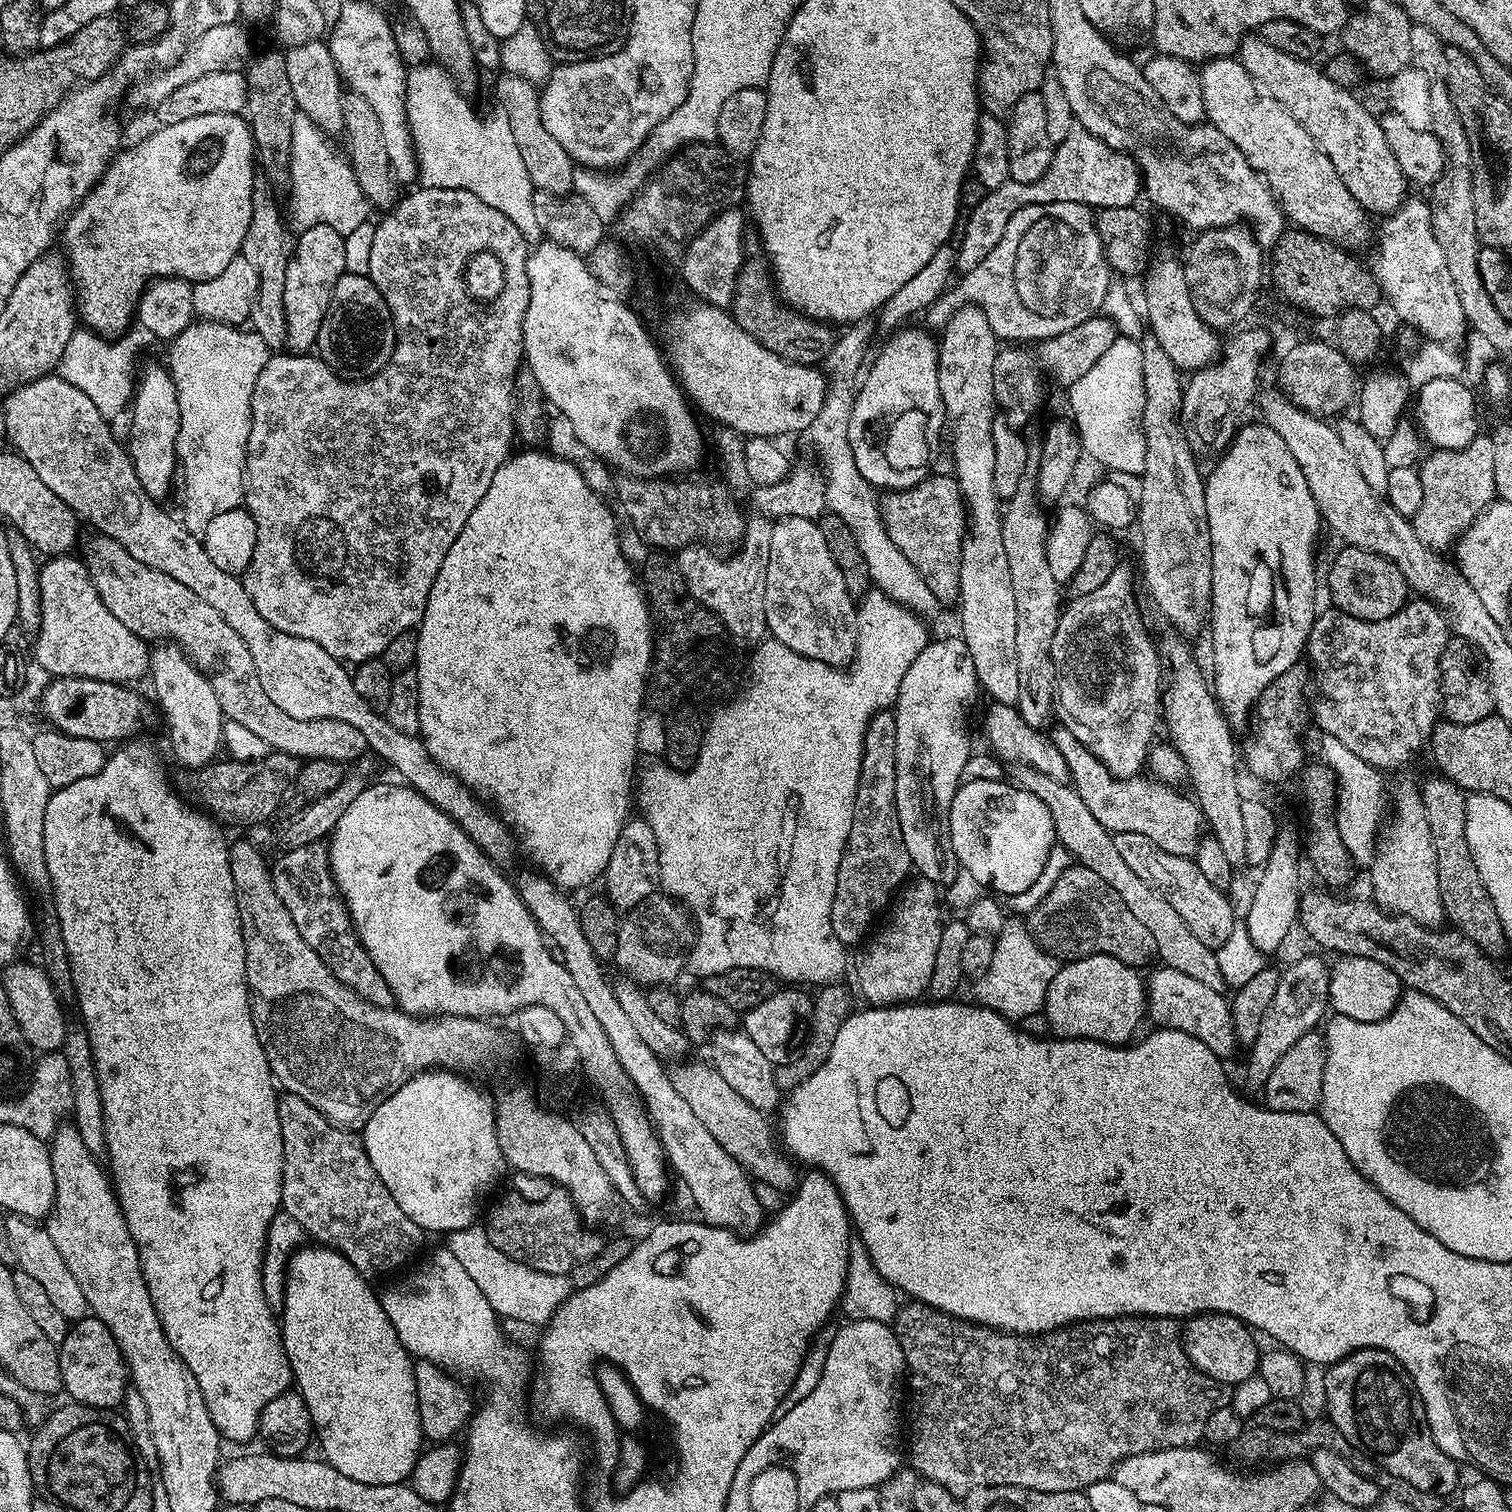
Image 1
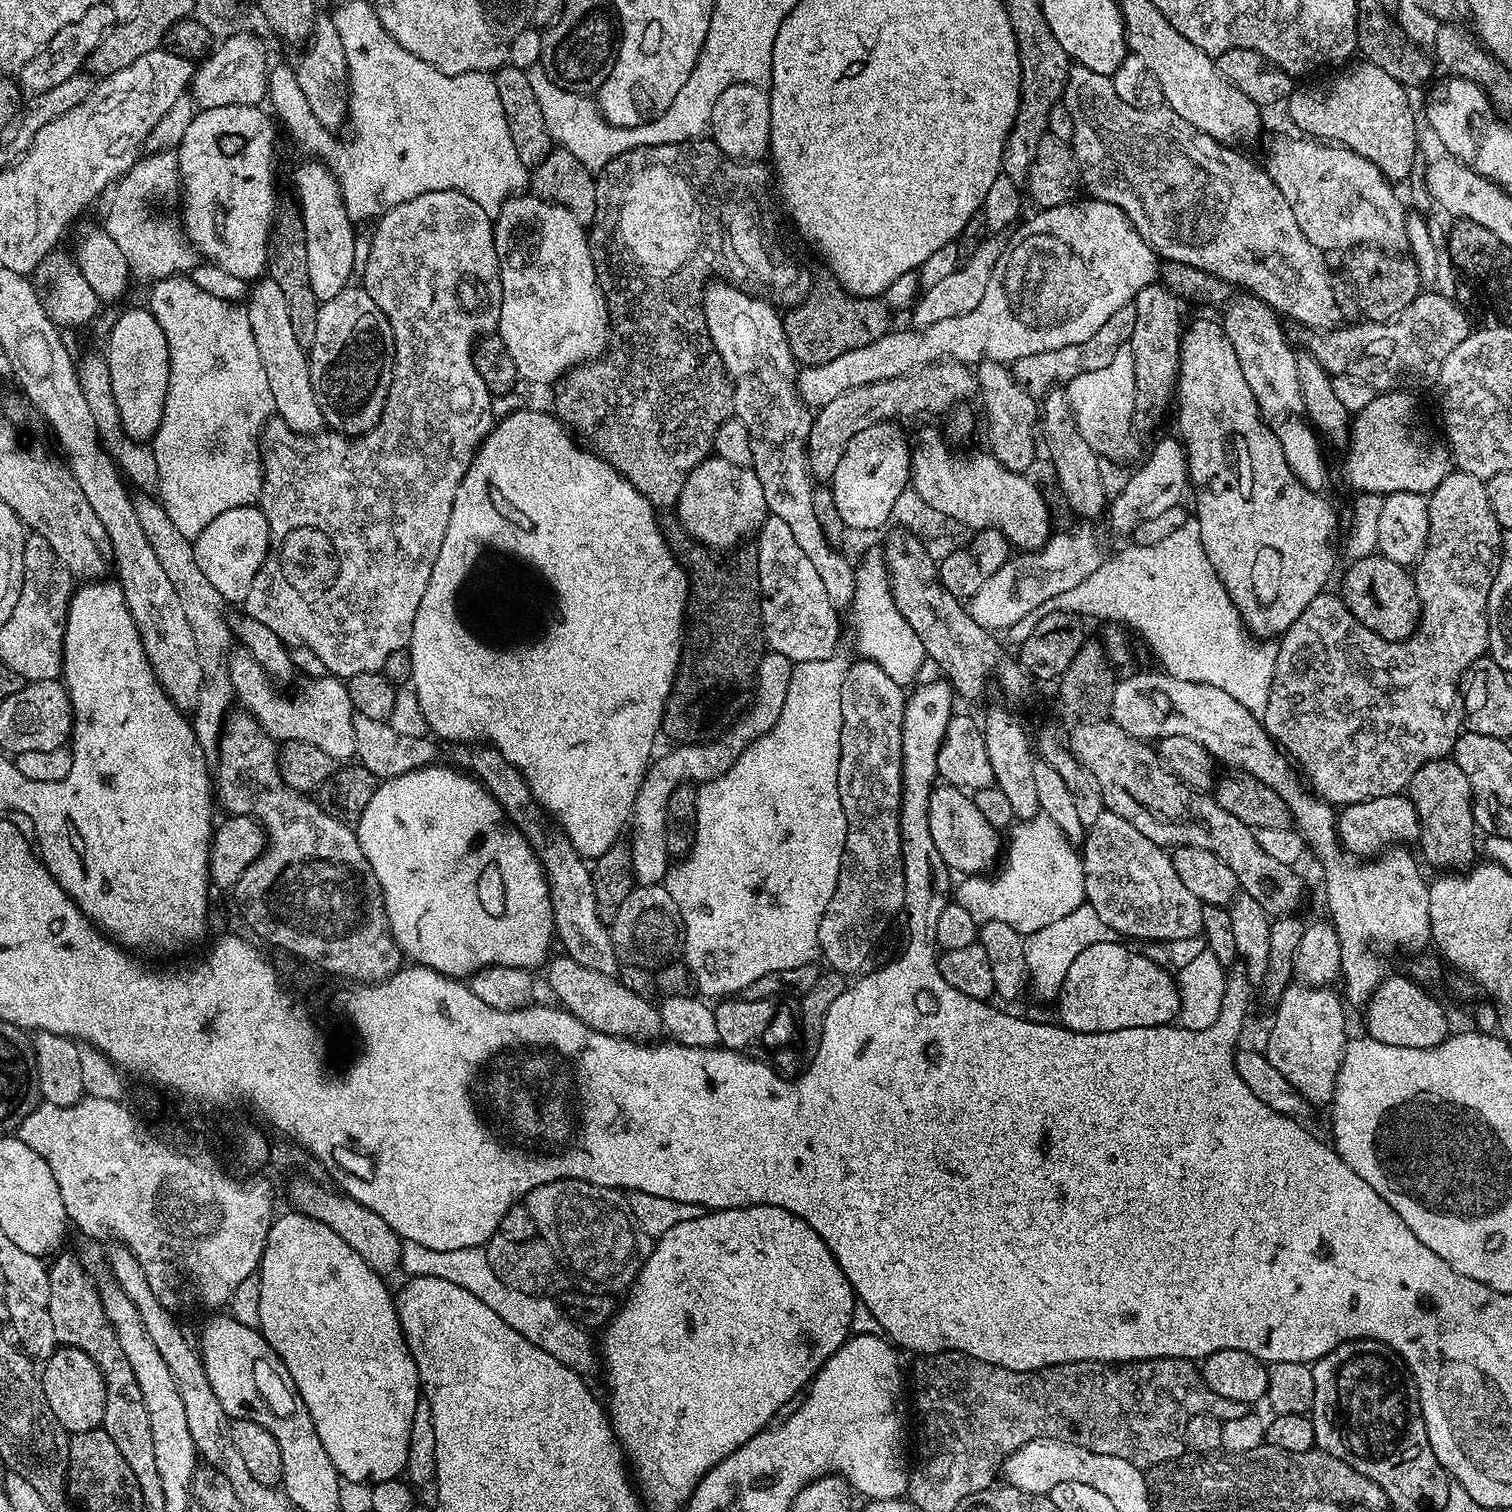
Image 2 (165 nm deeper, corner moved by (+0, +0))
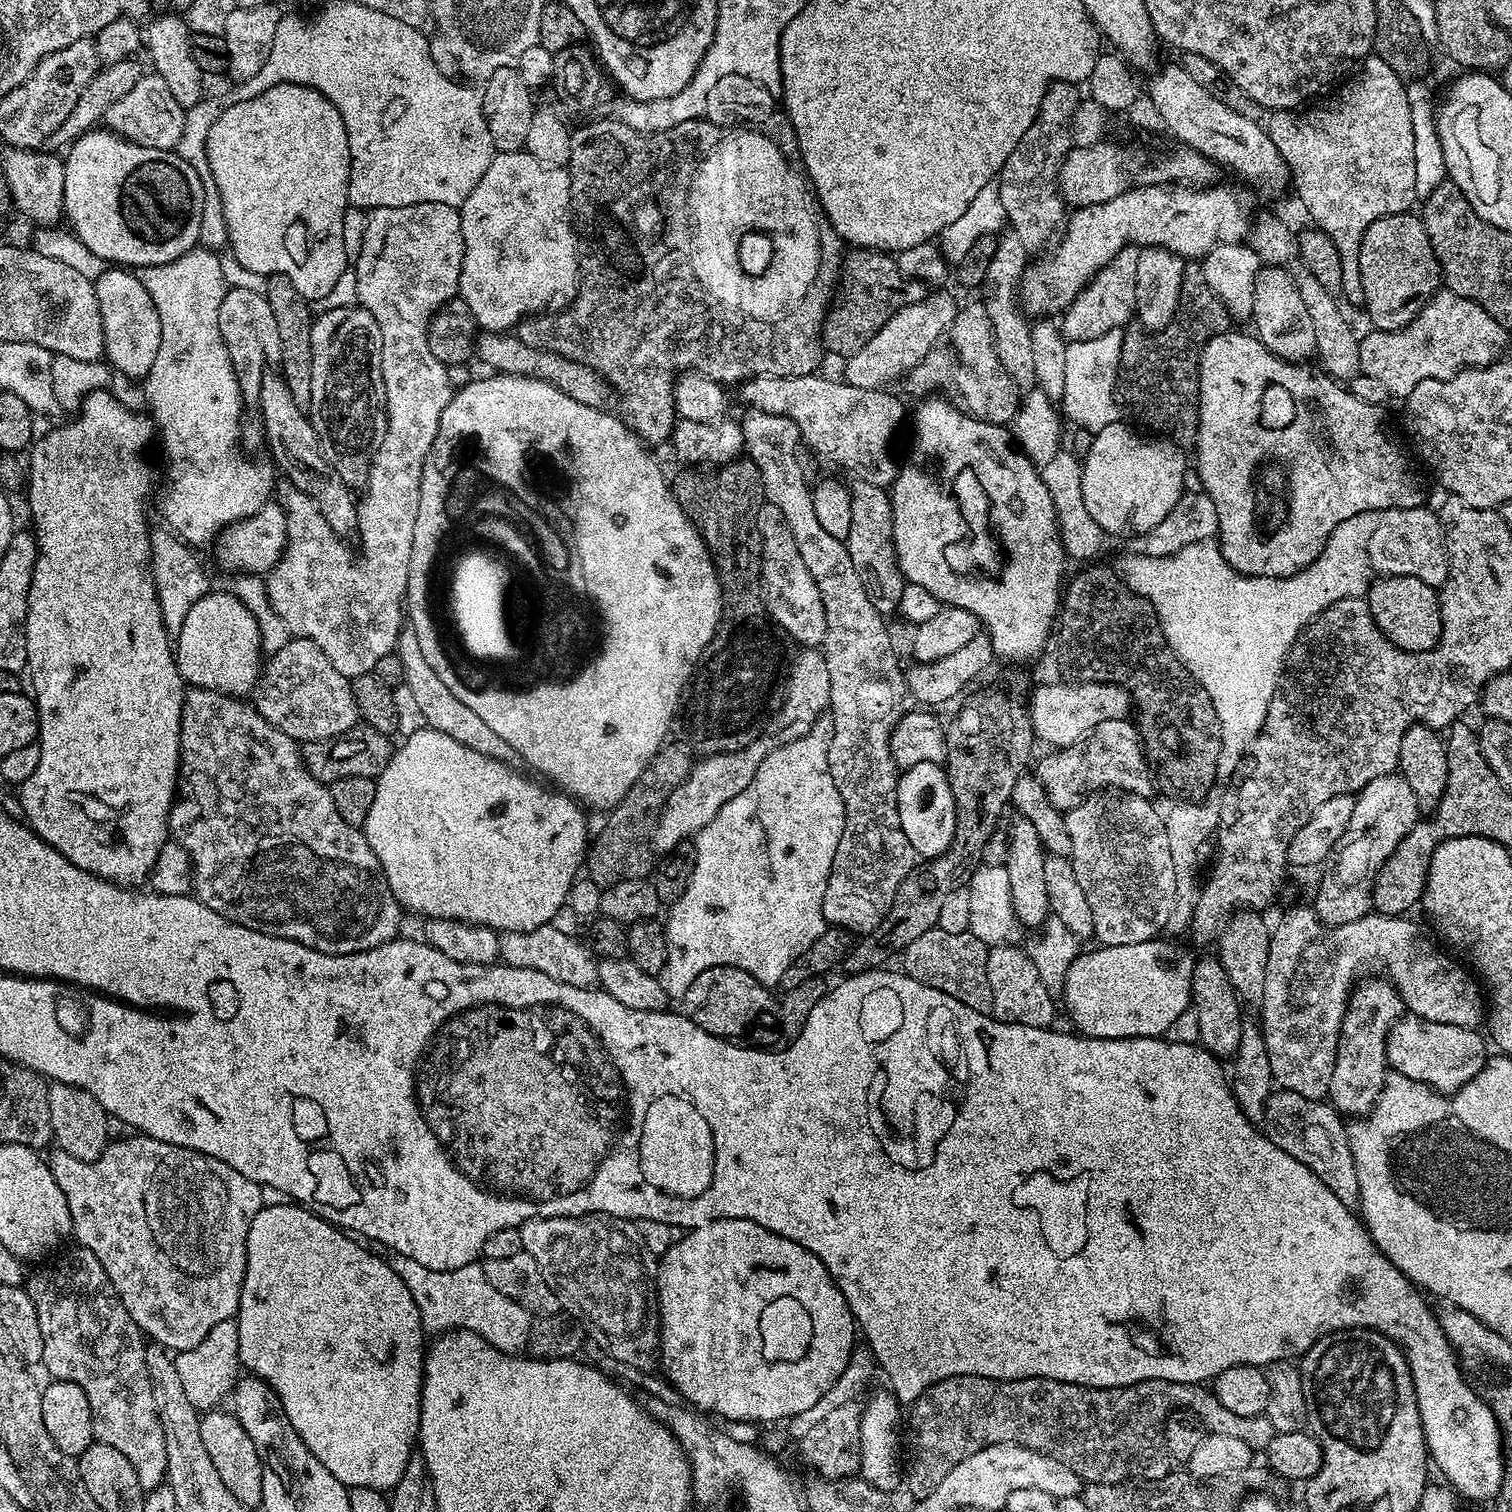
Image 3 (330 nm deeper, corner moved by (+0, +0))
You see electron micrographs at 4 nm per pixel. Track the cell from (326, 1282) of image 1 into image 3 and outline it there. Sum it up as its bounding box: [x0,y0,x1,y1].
[234,1202,426,1490]

